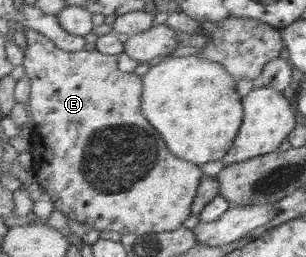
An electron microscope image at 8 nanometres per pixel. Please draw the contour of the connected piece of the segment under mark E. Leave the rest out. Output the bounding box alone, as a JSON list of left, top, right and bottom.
[21,29,204,235]

